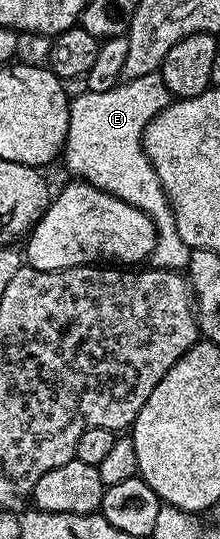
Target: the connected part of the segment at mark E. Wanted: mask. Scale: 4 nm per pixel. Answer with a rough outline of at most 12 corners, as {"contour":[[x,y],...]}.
{"contour":[[162,72],[71,101],[62,160],[155,225],[149,258],[191,250],[143,150],[171,104]]}

